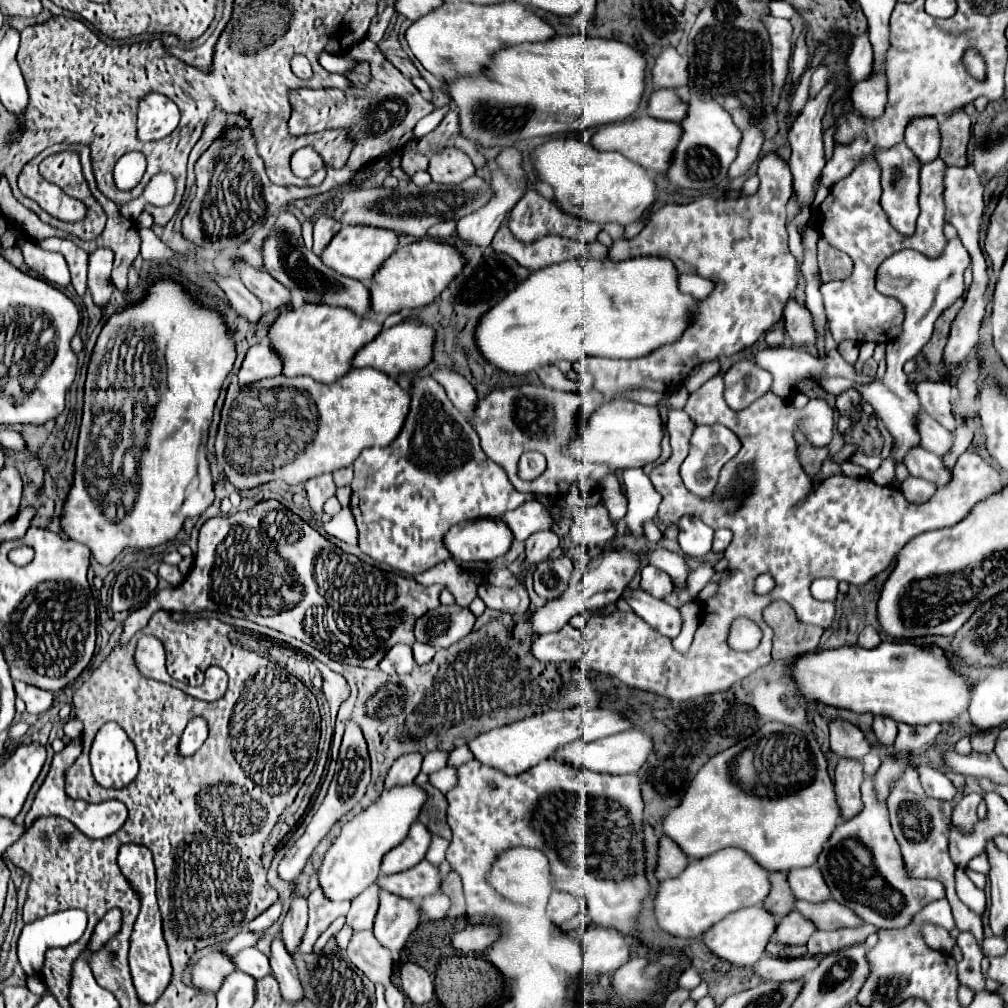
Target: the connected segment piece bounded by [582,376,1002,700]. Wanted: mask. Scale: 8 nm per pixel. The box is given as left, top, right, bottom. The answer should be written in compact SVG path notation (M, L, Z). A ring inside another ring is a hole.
M714 376L690 394L684 408L688 414L684 410L672 410L668 414L666 430L670 434L672 456L664 464L656 466L649 476L654 488L662 494L658 518L664 524L678 524L680 516L692 514L714 530L728 528L734 532L734 538L724 552L724 558L730 562L732 576L718 582L718 594L704 606L706 614L702 614L690 650L686 654L678 654L668 638L652 630L652 626L648 626L634 612L612 612L606 616L592 614L586 626L586 636L590 639L584 644L590 646L584 650L586 654L582 662L590 670L614 676L630 688L648 690L672 700L690 700L696 696L728 690L732 684L766 666L770 662L772 632L770 626L762 620L762 610L770 602L784 600L794 608L796 618L802 624L828 628L836 614L834 602L818 602L812 598L810 582L814 578L828 576L836 578L838 582L846 580L850 584L866 584L876 574L886 570L896 554L914 536L928 530L954 526L968 514L968 510L972 510L976 502L984 500L988 494L996 494L996 490L1002 488L1000 474L994 466L990 466L978 454L964 452L954 466L952 480L942 486L928 502L912 504L902 496L900 490L874 484L874 522L866 524L862 530L852 532L846 550L808 550L806 538L792 538L796 536L792 534L796 532L792 530L796 524L790 518L796 512L796 504L806 500L804 486L778 488L778 474L772 474L772 444L795 442L794 430L802 430L806 440L814 446L827 446L834 430L834 410L822 398L812 398L802 410L796 410L788 406L784 398L768 392L746 410L734 412L724 402L724 386L723 377ZM696 424L724 424L740 438L742 444L740 452L724 466L718 492L710 500L696 498L684 486L678 470L670 470L680 468L684 462L688 454L688 438L692 436ZM764 572L768 572L778 586L770 594L760 596L754 592L754 580ZM742 616L752 618L752 622L756 622L764 632L760 646L752 652L740 652L728 646L730 624Z

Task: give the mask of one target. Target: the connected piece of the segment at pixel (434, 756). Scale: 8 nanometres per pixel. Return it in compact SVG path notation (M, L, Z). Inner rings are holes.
M434 750L434 752L428 752L428 754L424 754L422 772L428 772L428 774L432 774L432 772L438 772L438 770L446 768L446 766L440 766L440 764L442 764L442 756L440 756L440 754L446 754L446 756L448 756L448 752L446 752L446 750Z

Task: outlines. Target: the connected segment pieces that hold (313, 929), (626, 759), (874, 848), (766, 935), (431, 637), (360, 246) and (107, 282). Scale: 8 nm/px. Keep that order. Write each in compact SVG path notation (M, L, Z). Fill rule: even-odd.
M318 886L310 896L308 896L308 908L310 908L310 920L308 920L308 930L304 934L304 942L300 944L300 952L308 954L312 952L316 940L320 934L338 918L348 914L350 910L350 900L344 902L332 902L324 896L324 890Z
M628 730L614 736L608 736L604 740L596 742L574 742L572 746L564 746L564 750L558 750L554 758L560 758L572 766L588 768L592 772L604 772L604 774L636 774L640 766L648 760L648 756L654 750L652 738L644 730Z
M866 778L862 784L862 800L862 812L836 826L818 858L818 866L836 902L848 906L860 914L864 922L878 928L904 928L928 902L944 896L944 886L934 880L916 880L906 876L900 848L890 828L886 802L878 800L872 778Z
M752 906L748 910L738 910L736 914L724 918L724 922L712 926L712 930L704 934L704 942L712 952L716 952L720 958L728 962L736 962L740 966L754 966L766 954L766 944L770 942L774 930L776 930L776 920L772 912L768 914L764 906Z
M458 604L438 606L416 620L416 640L434 648L448 648L462 640L474 626L476 616Z
M342 226L320 258L324 264L328 264L328 268L336 270L338 274L370 284L372 276L392 256L396 246L398 246L398 234L392 230L374 228L374 226Z
M106 248L96 250L90 254L88 262L88 290L98 306L110 300L110 294L114 290L112 280L110 280L110 270L112 270L112 254Z

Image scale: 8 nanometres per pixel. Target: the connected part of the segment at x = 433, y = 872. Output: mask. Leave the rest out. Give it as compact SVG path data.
M422 860L418 866L392 874L392 876L380 876L380 886L392 894L400 894L404 898L426 898L436 892L440 892L442 876L440 868L430 864L428 860Z

